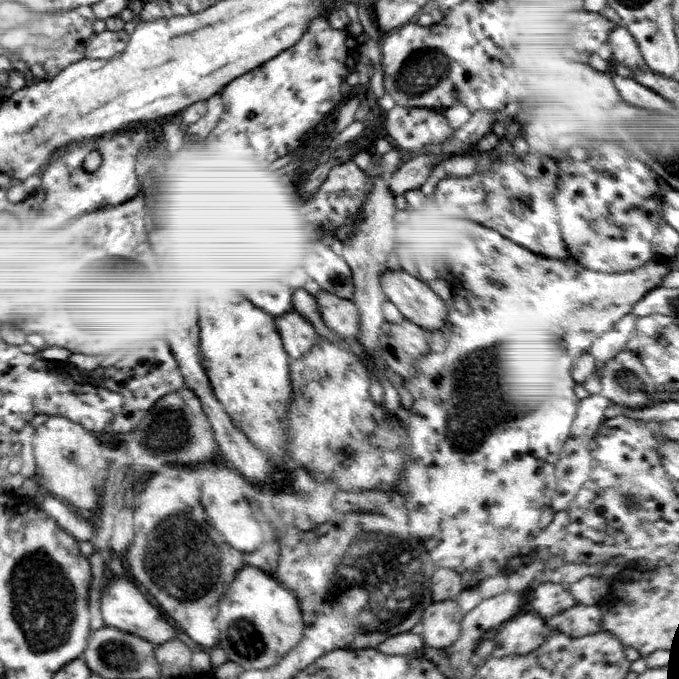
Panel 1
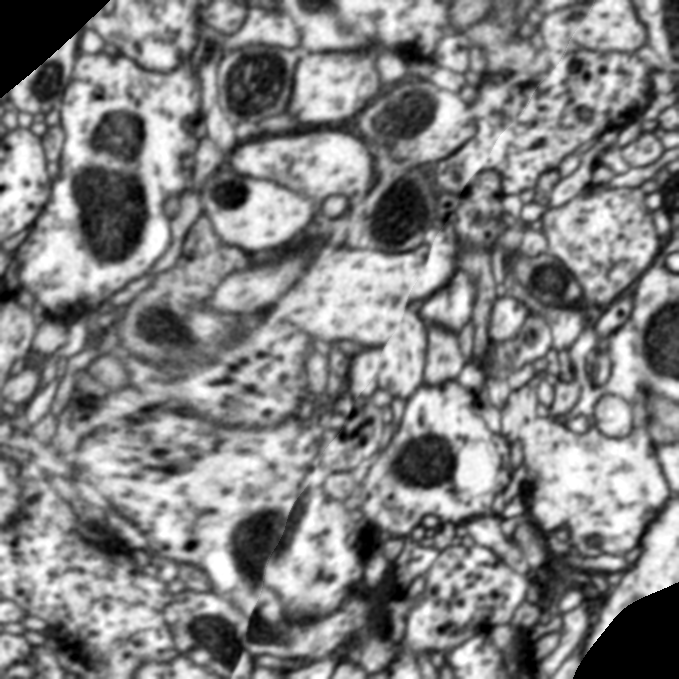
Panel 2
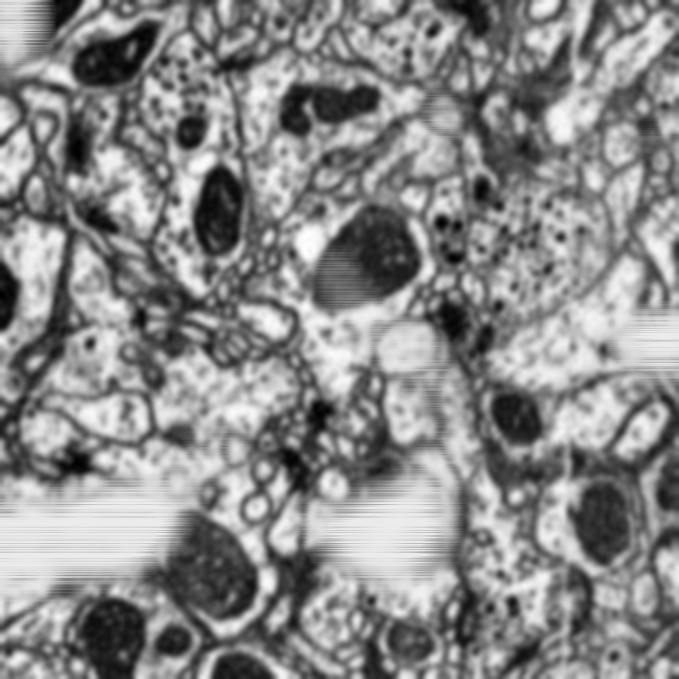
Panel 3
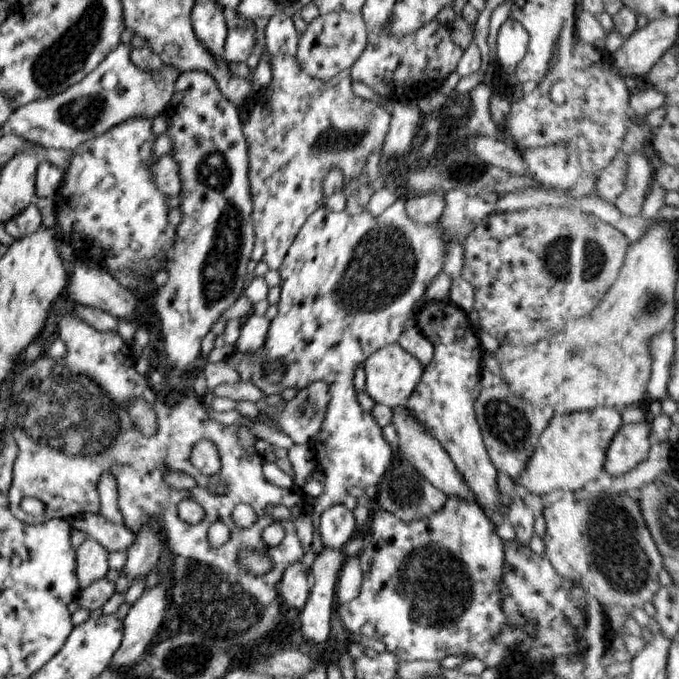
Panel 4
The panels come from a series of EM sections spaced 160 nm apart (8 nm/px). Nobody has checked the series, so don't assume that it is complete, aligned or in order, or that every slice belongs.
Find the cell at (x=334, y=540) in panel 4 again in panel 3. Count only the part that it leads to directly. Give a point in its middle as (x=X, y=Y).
(x=333, y=484)

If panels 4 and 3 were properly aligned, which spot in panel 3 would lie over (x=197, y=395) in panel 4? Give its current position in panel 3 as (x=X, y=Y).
(x=207, y=347)

